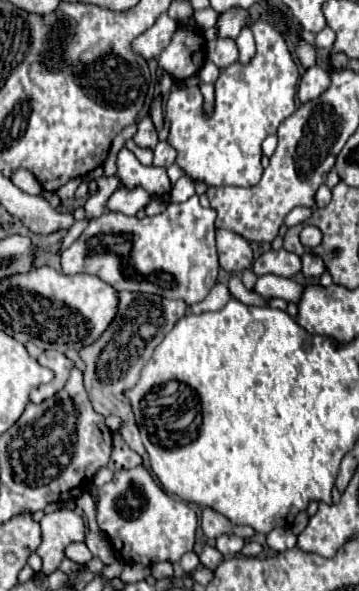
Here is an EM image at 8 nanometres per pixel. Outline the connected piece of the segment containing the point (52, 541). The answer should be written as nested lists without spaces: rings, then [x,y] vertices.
[[[57,509],[41,519],[43,541],[37,549],[39,557],[43,559],[41,573],[53,573],[65,557],[65,547],[73,541],[85,539],[85,523],[81,515],[71,509]]]

